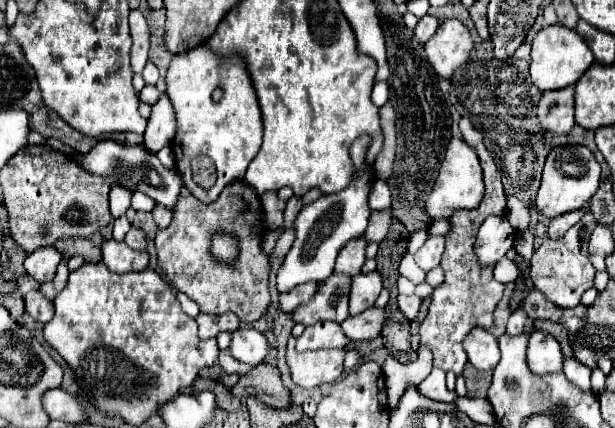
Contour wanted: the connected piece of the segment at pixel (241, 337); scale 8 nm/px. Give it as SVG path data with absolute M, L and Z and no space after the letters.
M248 327L248 329L238 329L232 333L232 343L230 343L230 353L242 363L248 365L260 365L266 361L270 353L270 343L264 337L264 333Z

